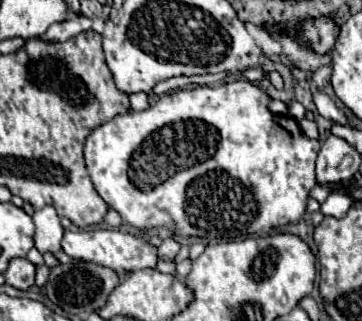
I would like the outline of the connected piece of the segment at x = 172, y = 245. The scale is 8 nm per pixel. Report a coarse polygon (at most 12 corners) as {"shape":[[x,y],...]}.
{"shape":[[175,238],[163,240],[159,258],[173,262],[181,244]]}

